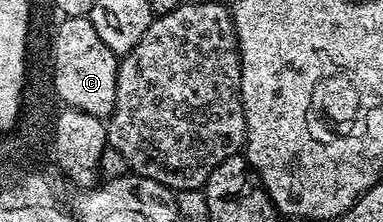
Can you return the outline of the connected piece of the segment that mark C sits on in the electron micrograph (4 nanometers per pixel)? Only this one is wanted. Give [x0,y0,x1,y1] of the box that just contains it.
[51,17,118,120]

